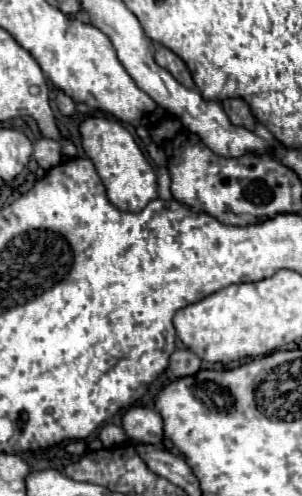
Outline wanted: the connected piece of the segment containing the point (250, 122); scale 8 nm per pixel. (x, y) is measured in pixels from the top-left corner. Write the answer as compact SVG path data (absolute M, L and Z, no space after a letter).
M226 99L222 101L222 107L230 119L230 123L234 123L236 127L246 127L246 129L254 129L256 127L256 119L250 113L250 107L246 105L246 101L242 99Z

